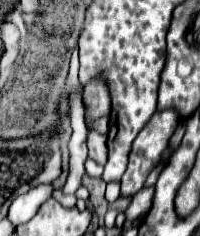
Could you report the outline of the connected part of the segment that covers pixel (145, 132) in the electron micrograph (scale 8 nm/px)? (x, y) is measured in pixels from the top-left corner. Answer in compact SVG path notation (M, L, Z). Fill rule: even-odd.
M161 110L151 116L151 120L145 124L145 128L137 134L133 142L129 166L121 178L121 196L133 196L145 186L149 172L155 168L155 164L167 150L169 138L173 136L177 124L177 110Z

